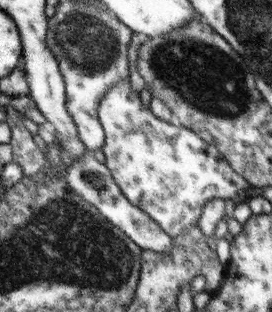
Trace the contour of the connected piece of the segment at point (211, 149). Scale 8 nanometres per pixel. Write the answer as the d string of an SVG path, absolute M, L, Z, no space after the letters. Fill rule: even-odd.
M121 79L104 94L98 108L98 117L105 131L105 144L101 147L105 155L105 166L111 171L114 181L128 201L145 211L170 238L178 238L189 227L197 223L202 208L211 199L235 199L238 191L255 188L238 175L218 148L204 141L184 125L175 121L160 120L148 106L144 106L139 94L130 87L130 80Z

